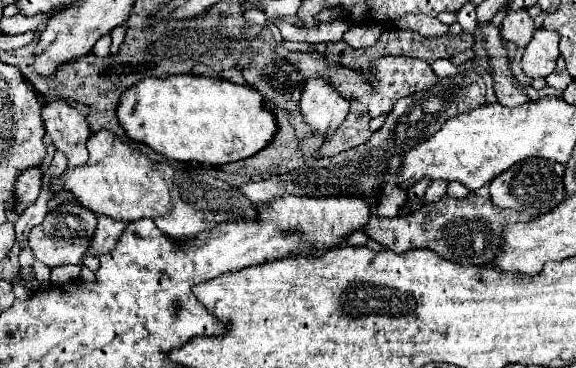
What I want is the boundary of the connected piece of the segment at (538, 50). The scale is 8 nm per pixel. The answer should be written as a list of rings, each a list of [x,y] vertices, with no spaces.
[[[537,29],[531,43],[525,49],[525,75],[531,79],[545,79],[555,71],[555,59],[559,57],[559,35],[555,31]]]

